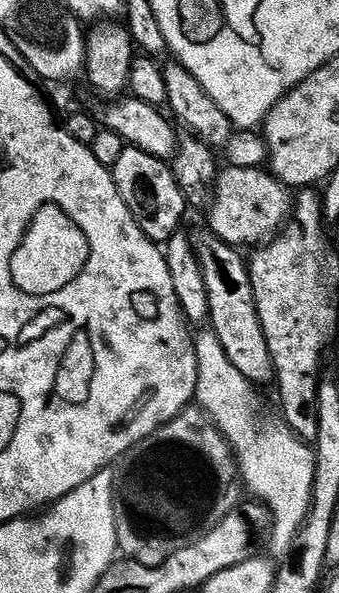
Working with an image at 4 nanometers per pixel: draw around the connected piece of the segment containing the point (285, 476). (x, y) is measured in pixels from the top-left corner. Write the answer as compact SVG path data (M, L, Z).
M209 328L194 333L196 350L195 400L213 425L233 447L241 483L254 497L269 507L273 517L274 541L288 545L297 535L309 509L313 489L313 450L280 419L267 420L257 405L254 385L240 374L224 354L219 340Z

